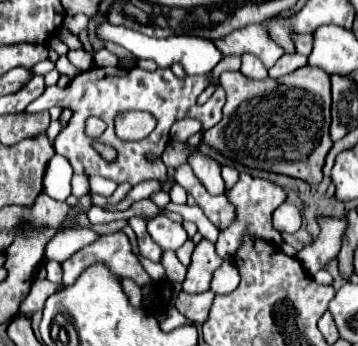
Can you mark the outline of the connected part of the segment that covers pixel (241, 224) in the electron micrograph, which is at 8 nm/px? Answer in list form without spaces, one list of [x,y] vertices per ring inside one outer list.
[[[240,173],[238,183],[228,191],[228,199],[236,205],[238,219],[226,231],[220,231],[220,237],[216,241],[216,251],[222,259],[234,257],[234,253],[242,245],[244,235],[250,235],[250,237],[258,235],[258,239],[266,239],[272,245],[280,245],[280,233],[272,227],[272,213],[276,207],[280,207],[286,201],[286,191],[278,183],[262,177],[252,177],[248,173]]]

